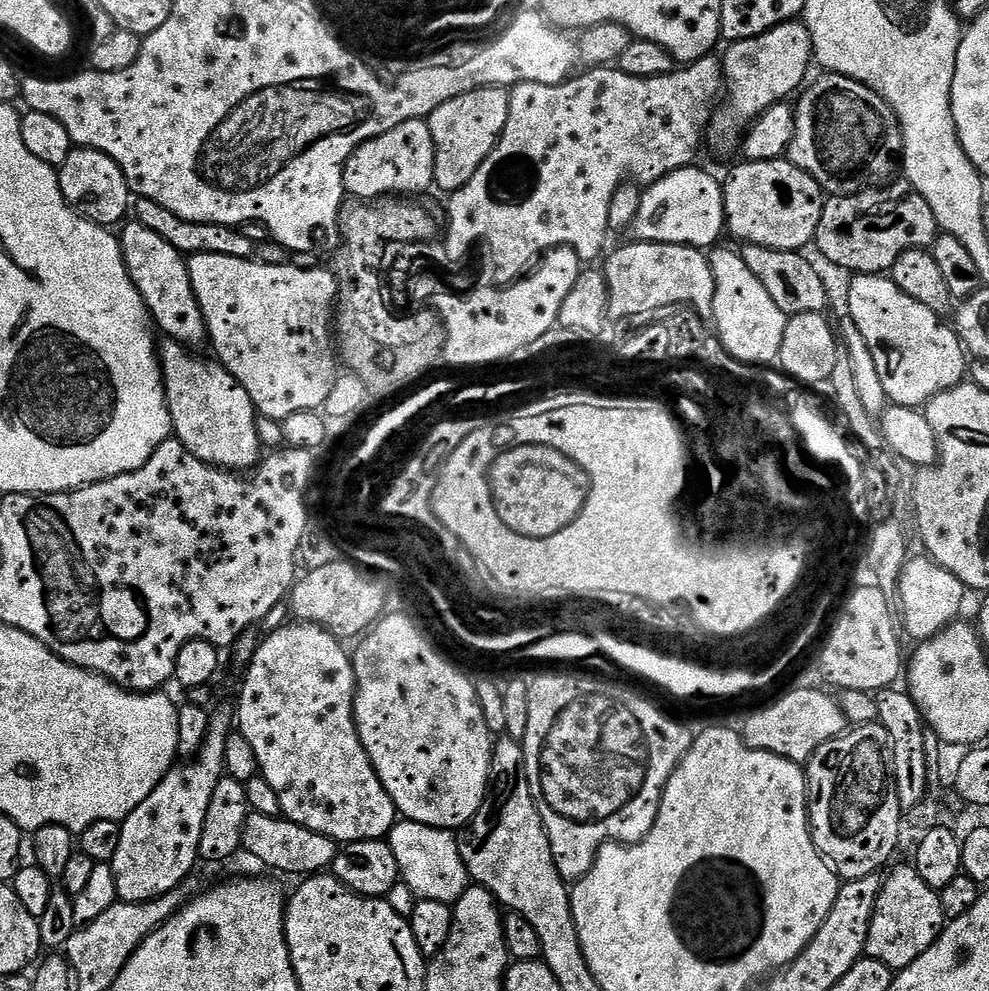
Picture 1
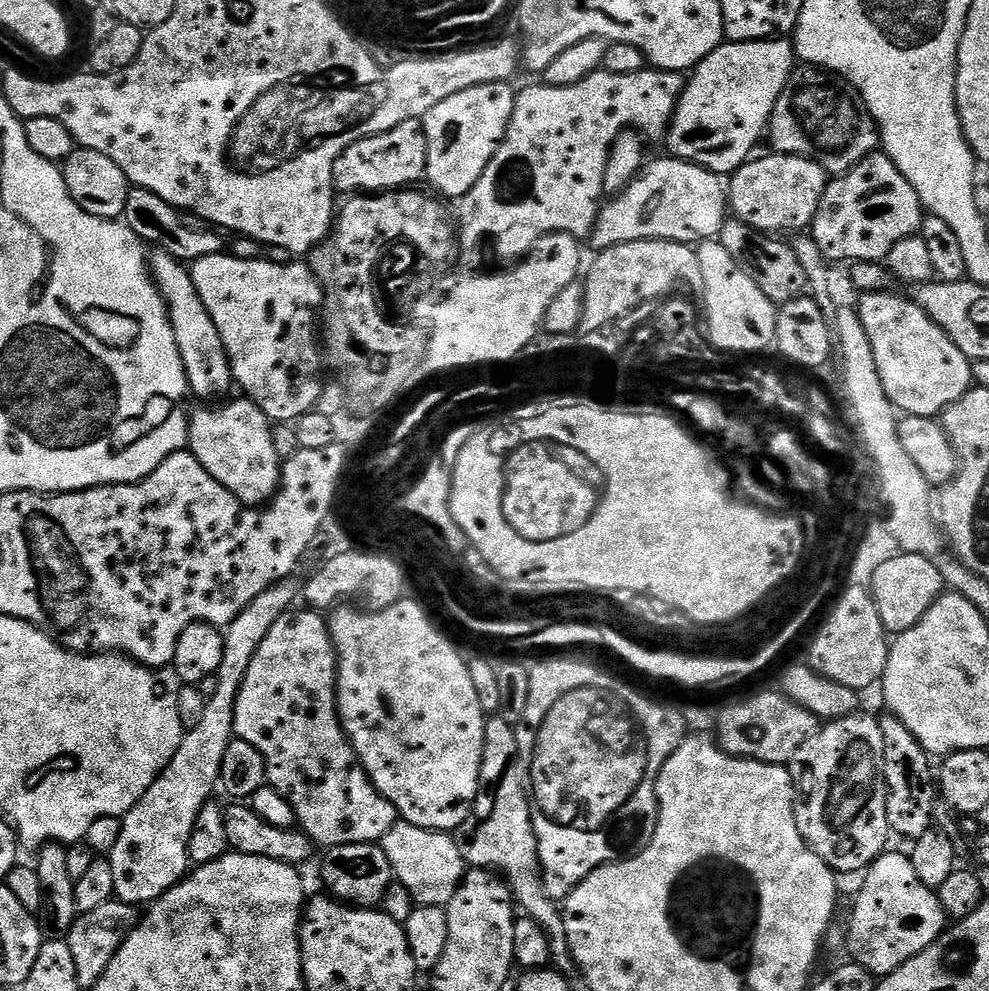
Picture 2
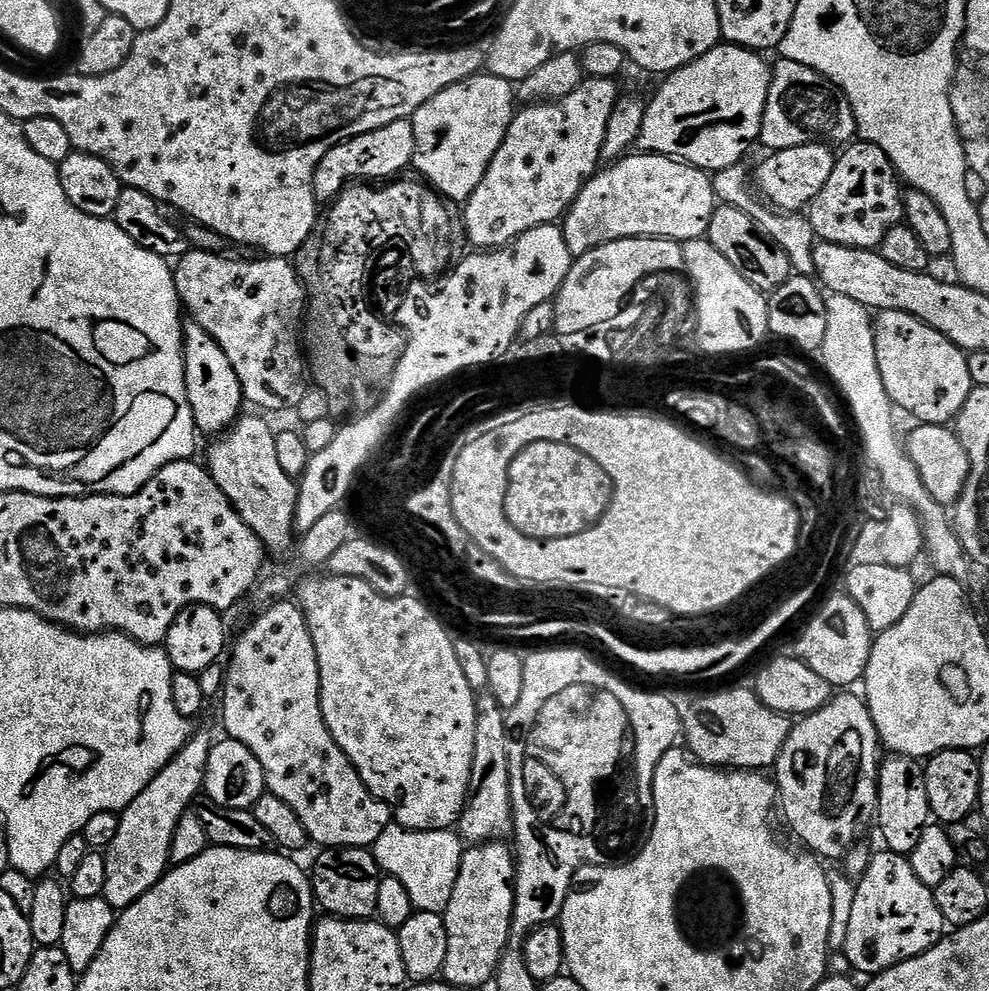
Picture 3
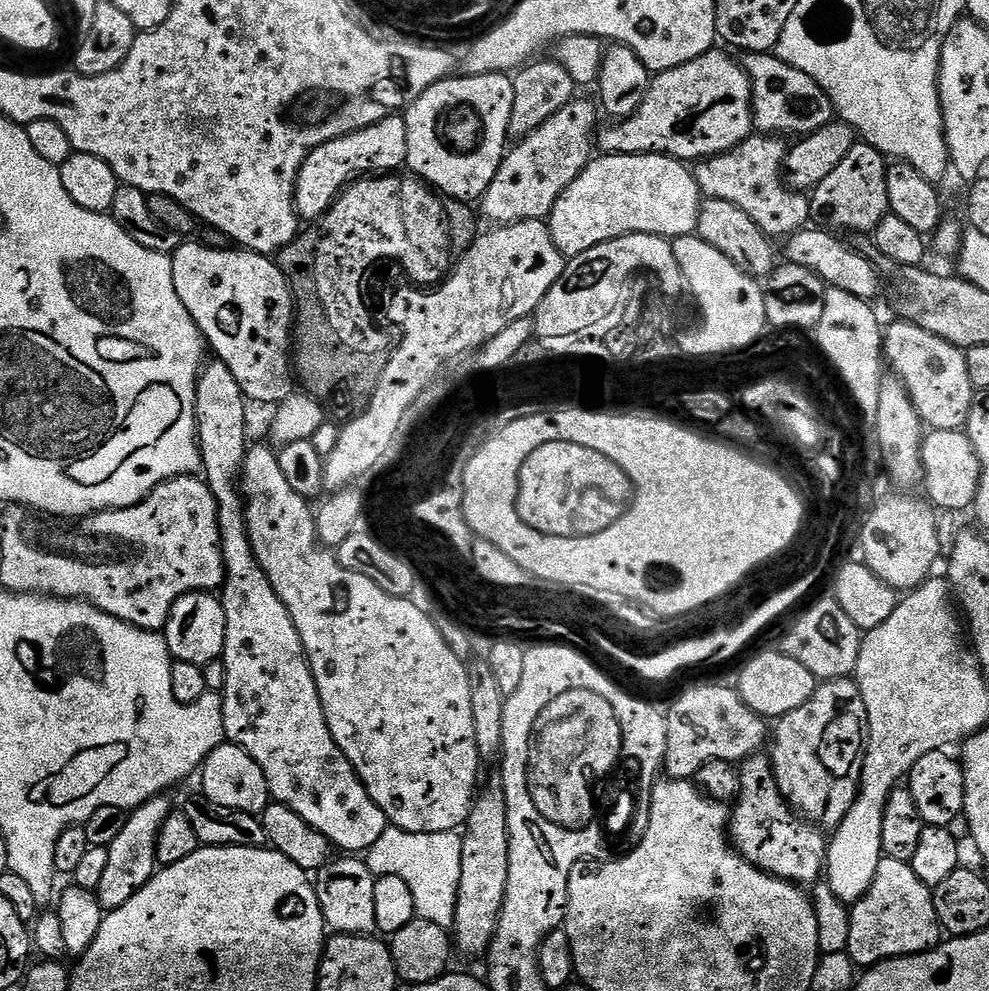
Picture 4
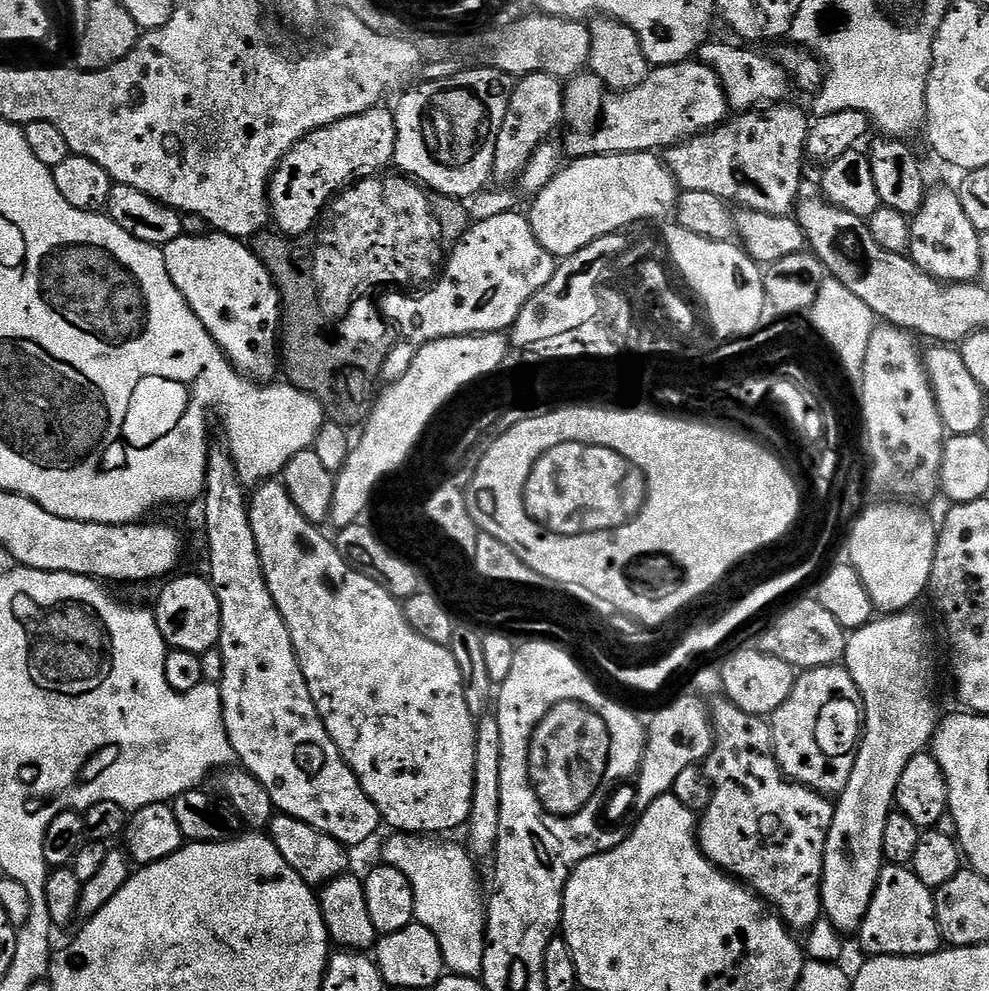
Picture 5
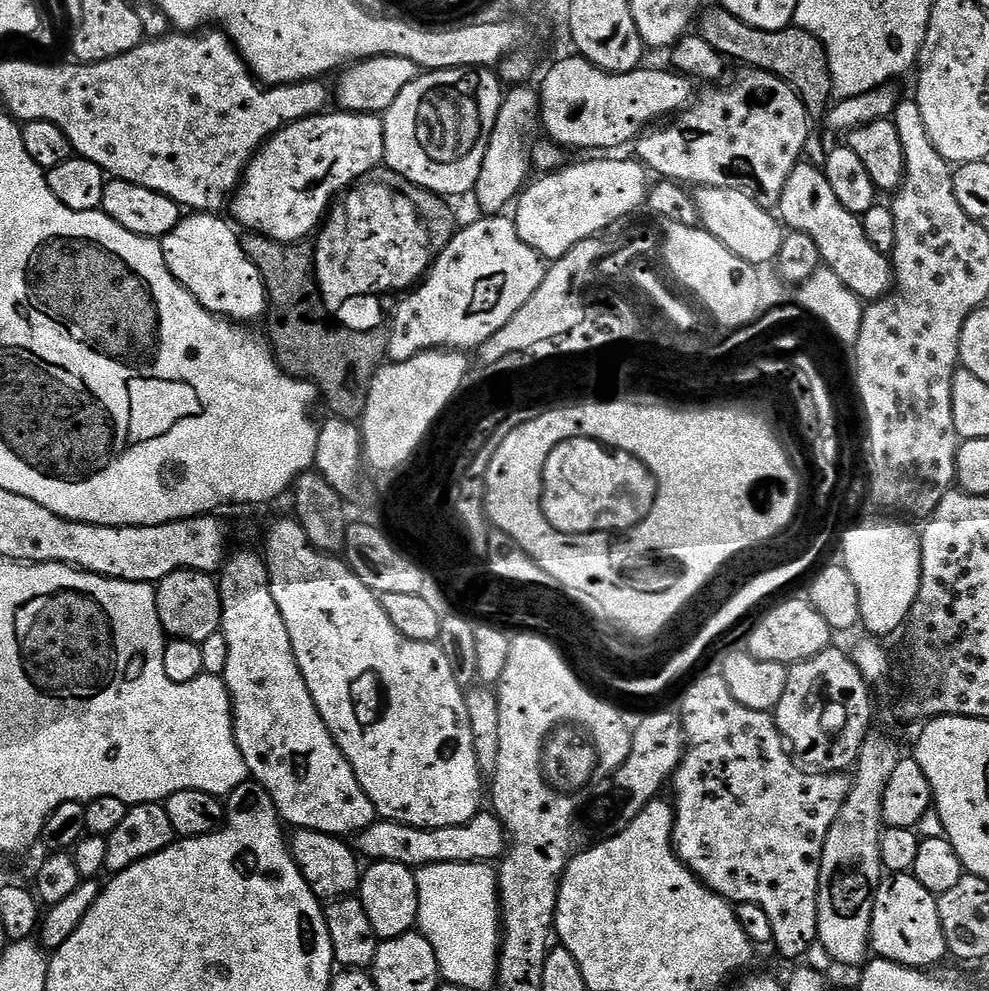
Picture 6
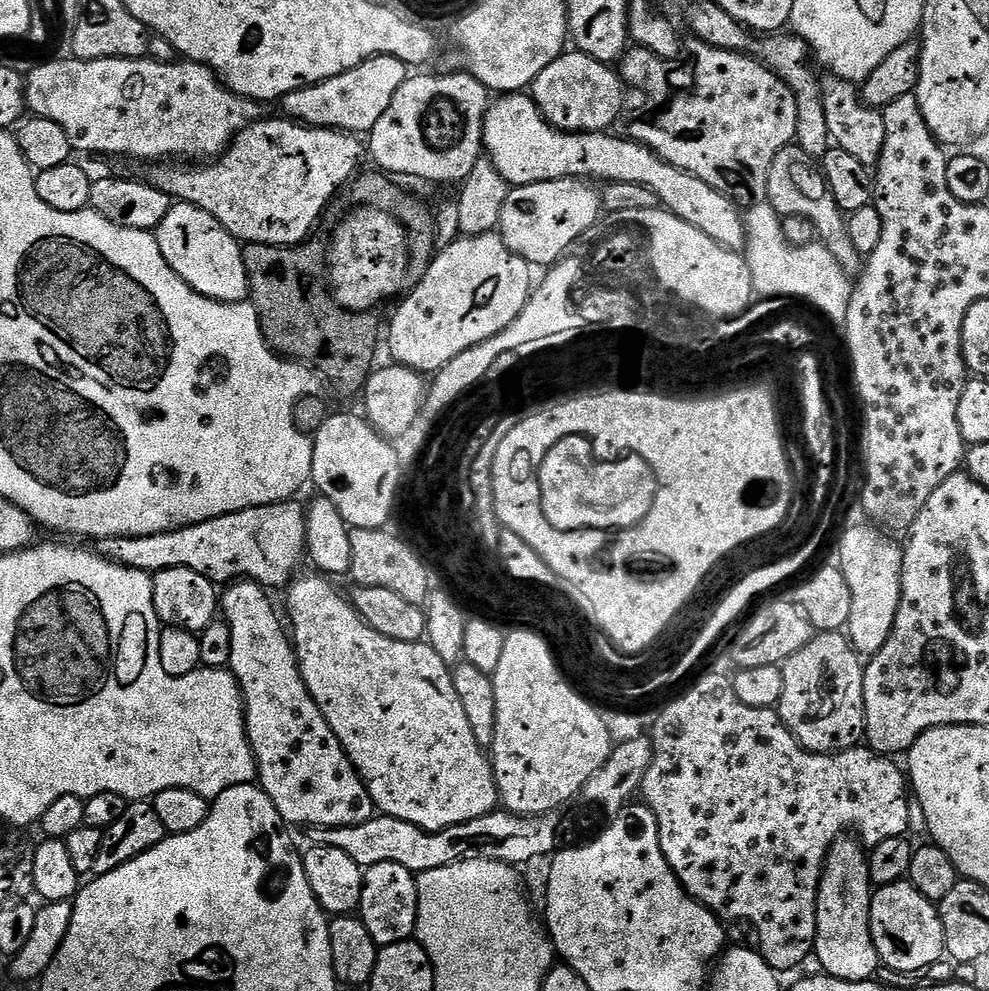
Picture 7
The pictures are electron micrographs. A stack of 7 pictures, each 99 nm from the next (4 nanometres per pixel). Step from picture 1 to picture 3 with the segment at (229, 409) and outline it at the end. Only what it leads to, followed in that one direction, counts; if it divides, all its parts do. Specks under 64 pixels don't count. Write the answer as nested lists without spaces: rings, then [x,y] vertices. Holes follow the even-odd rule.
[[[241,415],[227,432],[213,439],[206,467],[218,490],[226,494],[242,522],[258,534],[265,549],[269,553],[284,552],[294,544],[298,484],[278,463],[278,453],[274,447],[276,432],[263,420],[265,417],[260,416]]]

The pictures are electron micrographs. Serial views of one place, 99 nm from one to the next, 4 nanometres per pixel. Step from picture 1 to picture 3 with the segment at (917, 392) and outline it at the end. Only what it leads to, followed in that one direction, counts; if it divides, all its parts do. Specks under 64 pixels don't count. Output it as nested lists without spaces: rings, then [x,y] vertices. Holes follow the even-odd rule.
[[[881,312],[875,317],[874,327],[876,337],[876,357],[878,358],[878,370],[882,374],[882,386],[886,386],[888,396],[893,405],[913,416],[913,421],[921,424],[951,425],[959,416],[966,398],[973,390],[973,382],[968,369],[968,357],[957,346],[951,344],[938,330],[926,326],[918,318],[914,318],[905,312]]]

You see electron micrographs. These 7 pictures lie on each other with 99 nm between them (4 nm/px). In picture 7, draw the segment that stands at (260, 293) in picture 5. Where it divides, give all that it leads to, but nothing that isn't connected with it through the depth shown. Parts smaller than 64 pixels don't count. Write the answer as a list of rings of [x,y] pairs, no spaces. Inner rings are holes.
[[[183,202],[173,203],[171,210],[162,218],[162,222],[154,230],[158,246],[162,250],[162,258],[176,273],[186,281],[198,294],[211,300],[221,300],[223,304],[238,304],[249,299],[248,271],[244,265],[244,249],[241,241],[236,240],[226,229],[206,210],[193,204]]]

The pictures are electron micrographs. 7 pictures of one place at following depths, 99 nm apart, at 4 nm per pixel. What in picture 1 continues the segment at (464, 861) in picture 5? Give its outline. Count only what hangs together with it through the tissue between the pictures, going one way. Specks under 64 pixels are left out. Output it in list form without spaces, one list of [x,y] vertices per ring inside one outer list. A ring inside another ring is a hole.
[[[401,819],[386,839],[394,850],[394,858],[398,858],[402,883],[410,886],[410,890],[414,890],[419,899],[455,905],[458,897],[470,887],[470,877],[462,862],[459,839],[451,831]]]

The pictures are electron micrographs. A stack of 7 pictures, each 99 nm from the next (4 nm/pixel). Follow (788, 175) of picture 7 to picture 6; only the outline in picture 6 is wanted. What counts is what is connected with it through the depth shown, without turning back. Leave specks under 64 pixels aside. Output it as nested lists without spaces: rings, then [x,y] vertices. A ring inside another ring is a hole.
[[[801,162],[794,166],[790,176],[786,178],[786,184],[782,186],[778,216],[785,229],[807,234],[812,239],[814,246],[818,246],[818,254],[823,267],[829,268],[834,274],[838,274],[840,281],[855,296],[859,296],[861,301],[871,302],[889,295],[890,289],[894,284],[891,259],[885,253],[874,250],[874,246],[870,243],[870,238],[866,238],[863,219],[854,215],[850,210],[846,210],[846,206],[842,206],[842,202],[838,202],[838,198],[834,194],[834,189],[830,187],[830,182],[826,178],[823,167],[816,167],[807,162]]]

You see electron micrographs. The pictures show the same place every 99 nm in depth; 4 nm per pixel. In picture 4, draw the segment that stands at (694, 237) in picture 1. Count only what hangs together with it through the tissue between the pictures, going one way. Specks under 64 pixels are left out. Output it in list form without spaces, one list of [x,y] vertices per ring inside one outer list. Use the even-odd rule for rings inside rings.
[[[600,154],[589,160],[582,174],[578,174],[578,178],[574,178],[574,182],[566,186],[558,202],[554,202],[551,214],[546,217],[546,223],[554,238],[554,246],[558,246],[565,258],[571,258],[602,242],[610,242],[631,232],[648,232],[651,236],[665,238],[691,236],[698,226],[701,199],[702,193],[693,169],[685,161],[663,154]]]

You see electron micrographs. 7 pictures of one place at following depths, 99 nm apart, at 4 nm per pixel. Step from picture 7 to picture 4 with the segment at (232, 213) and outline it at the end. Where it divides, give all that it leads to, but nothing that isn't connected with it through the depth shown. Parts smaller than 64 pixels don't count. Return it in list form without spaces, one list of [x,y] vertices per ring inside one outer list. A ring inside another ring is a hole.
[[[393,114],[368,128],[346,134],[318,146],[304,159],[296,175],[296,214],[301,221],[319,221],[333,205],[342,189],[357,174],[388,174],[405,167],[408,158],[406,122],[403,115]]]

